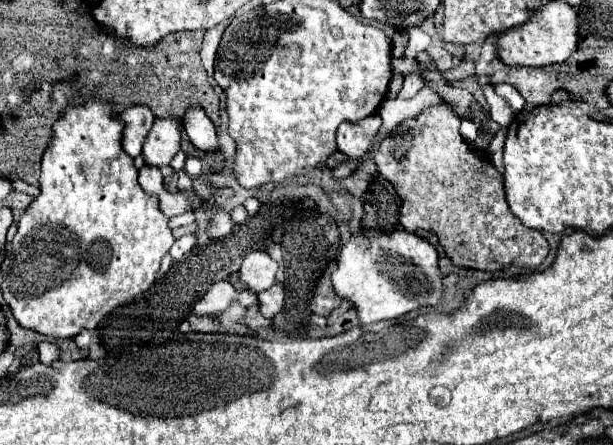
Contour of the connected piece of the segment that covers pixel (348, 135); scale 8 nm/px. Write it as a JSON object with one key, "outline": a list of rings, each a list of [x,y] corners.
{"outline":[[[371,115],[357,123],[343,123],[337,129],[337,145],[339,151],[349,159],[361,159],[373,145],[373,139],[381,127],[381,117]]]}

